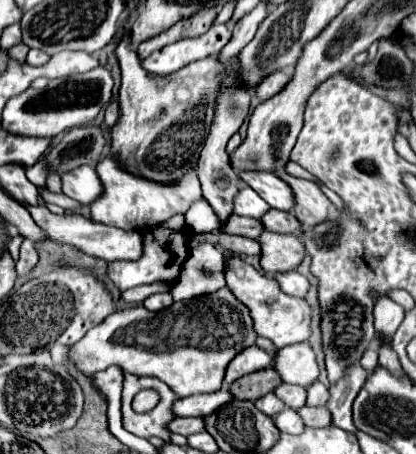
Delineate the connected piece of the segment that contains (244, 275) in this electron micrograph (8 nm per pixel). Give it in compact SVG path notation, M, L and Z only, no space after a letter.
M215 244L215 248L219 248L223 252L223 256L225 256L225 280L227 280L227 286L251 310L253 326L255 326L255 332L259 336L269 338L277 348L285 348L285 346L297 344L297 342L307 342L311 338L311 308L307 306L307 302L303 298L287 296L279 288L275 278L257 272L251 264L243 262L231 250L223 250L219 244Z

